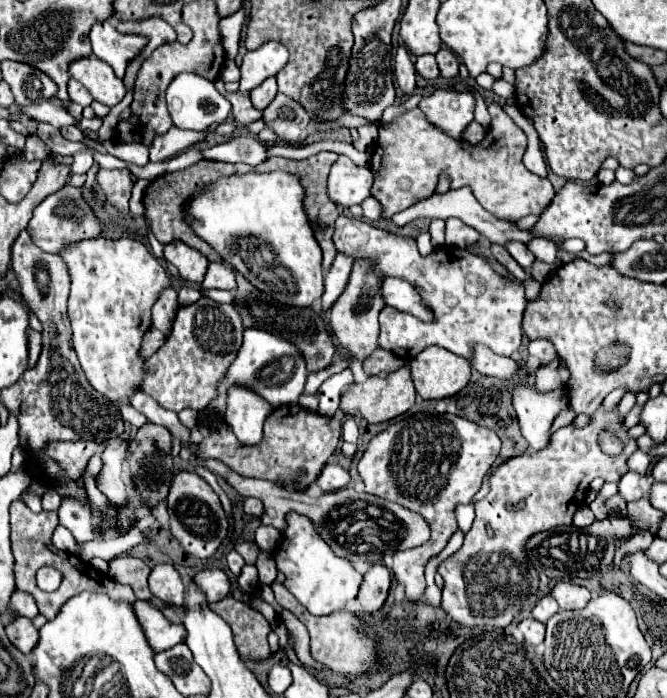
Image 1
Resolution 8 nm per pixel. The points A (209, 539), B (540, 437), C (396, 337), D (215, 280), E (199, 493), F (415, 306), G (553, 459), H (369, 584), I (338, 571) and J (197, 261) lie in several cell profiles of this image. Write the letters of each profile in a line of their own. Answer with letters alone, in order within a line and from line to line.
A E
B
C
D
F
G
H
I
J

